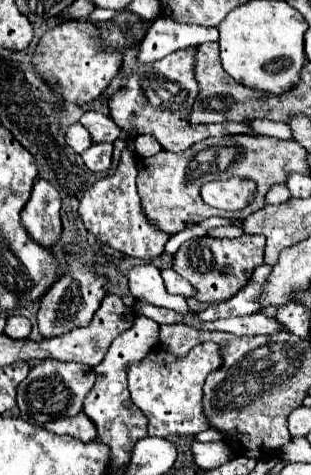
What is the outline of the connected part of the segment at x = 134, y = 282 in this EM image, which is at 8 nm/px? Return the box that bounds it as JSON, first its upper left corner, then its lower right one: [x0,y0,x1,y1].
[127,263,189,315]

